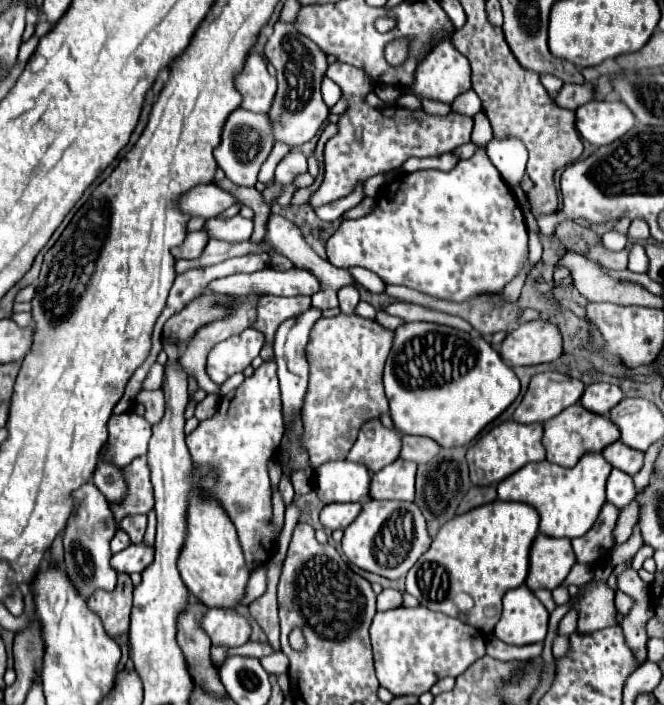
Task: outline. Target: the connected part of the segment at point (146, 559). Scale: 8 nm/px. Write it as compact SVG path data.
M139 543L139 545L129 545L127 549L115 553L111 557L111 567L115 571L123 573L141 573L149 563L153 561L153 547Z

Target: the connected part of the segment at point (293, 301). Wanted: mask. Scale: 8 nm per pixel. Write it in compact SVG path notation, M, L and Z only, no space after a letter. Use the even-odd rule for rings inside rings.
M263 295L257 303L255 329L265 335L263 361L273 361L273 337L275 329L289 317L297 317L303 309L311 307L311 297L275 297Z

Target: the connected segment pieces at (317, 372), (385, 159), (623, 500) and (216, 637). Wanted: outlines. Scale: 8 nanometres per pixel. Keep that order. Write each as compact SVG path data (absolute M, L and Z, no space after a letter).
M345 313L321 317L313 325L307 343L309 385L301 409L301 447L309 453L313 467L345 459L361 425L389 413L383 391L383 365L391 351L393 337L395 333L381 327L377 321Z
M331 63L327 77L333 79L341 89L343 97L349 101L347 111L339 119L339 133L325 145L325 177L321 187L311 197L311 207L327 205L335 199L347 197L355 187L373 175L399 169L409 157L433 157L453 151L455 147L471 141L473 119L457 113L447 117L427 115L425 111L411 111L405 107L385 107L377 109L365 103L365 95L373 91L369 77L361 69L347 63Z
M613 469L607 479L607 501L613 503L615 507L623 509L633 501L635 495L637 495L637 491L633 487L633 479L627 473Z
M207 609L201 625L213 645L239 647L251 637L251 625L247 617L243 617L235 609Z

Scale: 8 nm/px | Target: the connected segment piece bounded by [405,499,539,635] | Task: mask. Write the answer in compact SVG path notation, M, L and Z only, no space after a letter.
M497 499L475 507L453 517L439 529L429 551L409 569L405 591L411 593L419 605L431 611L443 611L451 617L455 617L453 595L461 591L471 595L475 605L463 619L489 635L501 617L501 597L509 589L525 583L529 571L529 547L537 533L539 515L527 503L503 503Z

